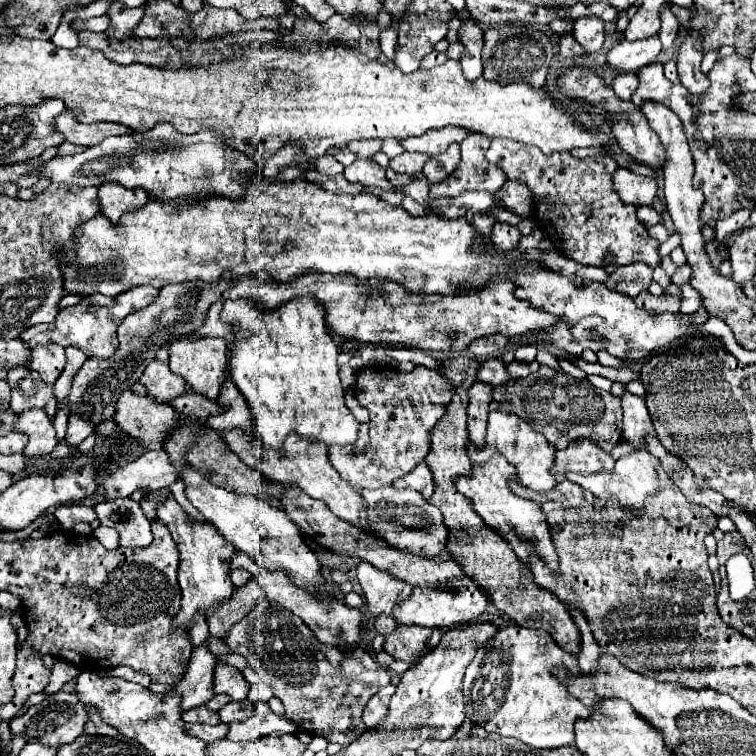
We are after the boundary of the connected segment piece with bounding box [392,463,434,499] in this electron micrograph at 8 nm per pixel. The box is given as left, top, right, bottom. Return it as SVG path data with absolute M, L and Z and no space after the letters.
M420 463L414 471L410 471L408 475L396 479L392 483L396 489L416 489L420 491L426 499L430 499L430 495L434 493L434 479L432 479L432 471L426 463Z

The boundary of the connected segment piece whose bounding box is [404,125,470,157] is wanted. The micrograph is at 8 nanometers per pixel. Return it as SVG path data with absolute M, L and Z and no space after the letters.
M448 125L444 129L430 129L420 137L412 137L412 139L404 141L404 149L434 157L434 155L446 151L446 147L450 143L460 143L468 133L470 131L466 131L462 127L454 127L454 125Z

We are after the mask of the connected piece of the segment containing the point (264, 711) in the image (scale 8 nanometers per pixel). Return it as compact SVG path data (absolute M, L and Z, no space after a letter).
M258 703L254 705L254 713L250 715L250 719L242 721L242 723L230 723L230 731L228 731L228 739L232 741L254 741L260 737L268 737L274 731L282 731L282 733L296 733L298 727L288 721L286 717L276 715L268 703Z

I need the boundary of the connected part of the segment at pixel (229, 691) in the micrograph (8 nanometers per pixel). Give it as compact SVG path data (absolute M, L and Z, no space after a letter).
M218 665L214 669L214 693L224 693L232 701L242 701L248 695L248 681L236 667Z

